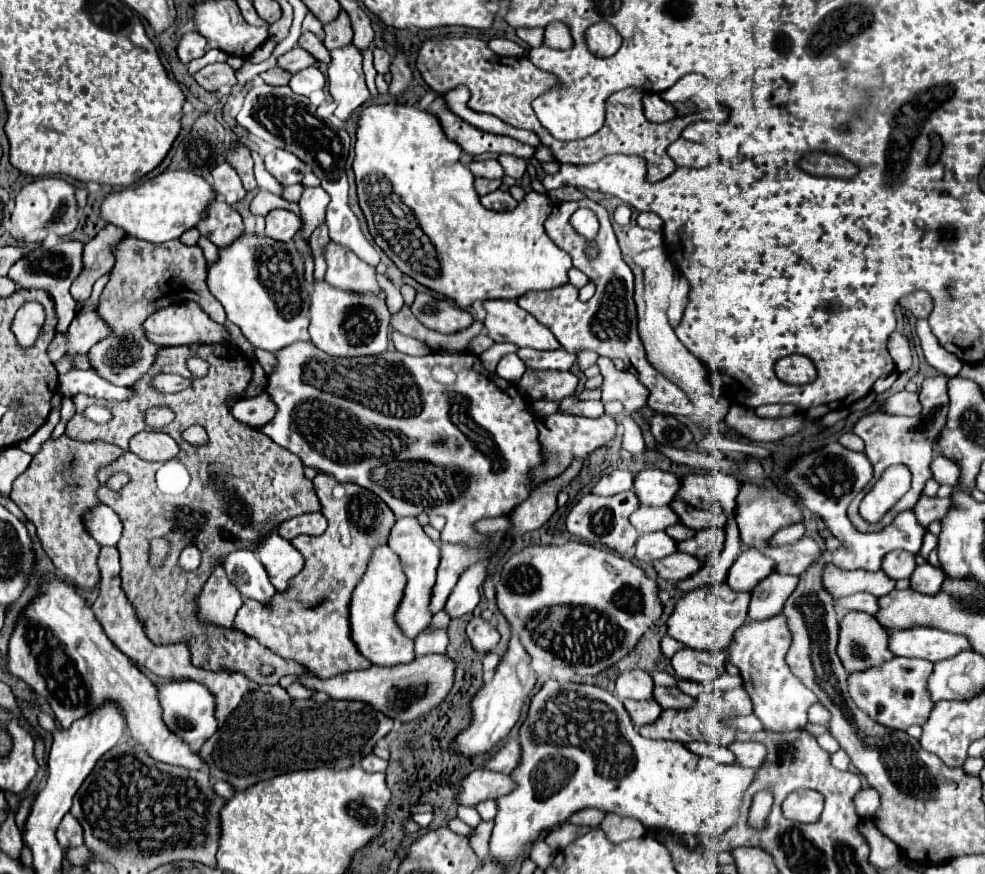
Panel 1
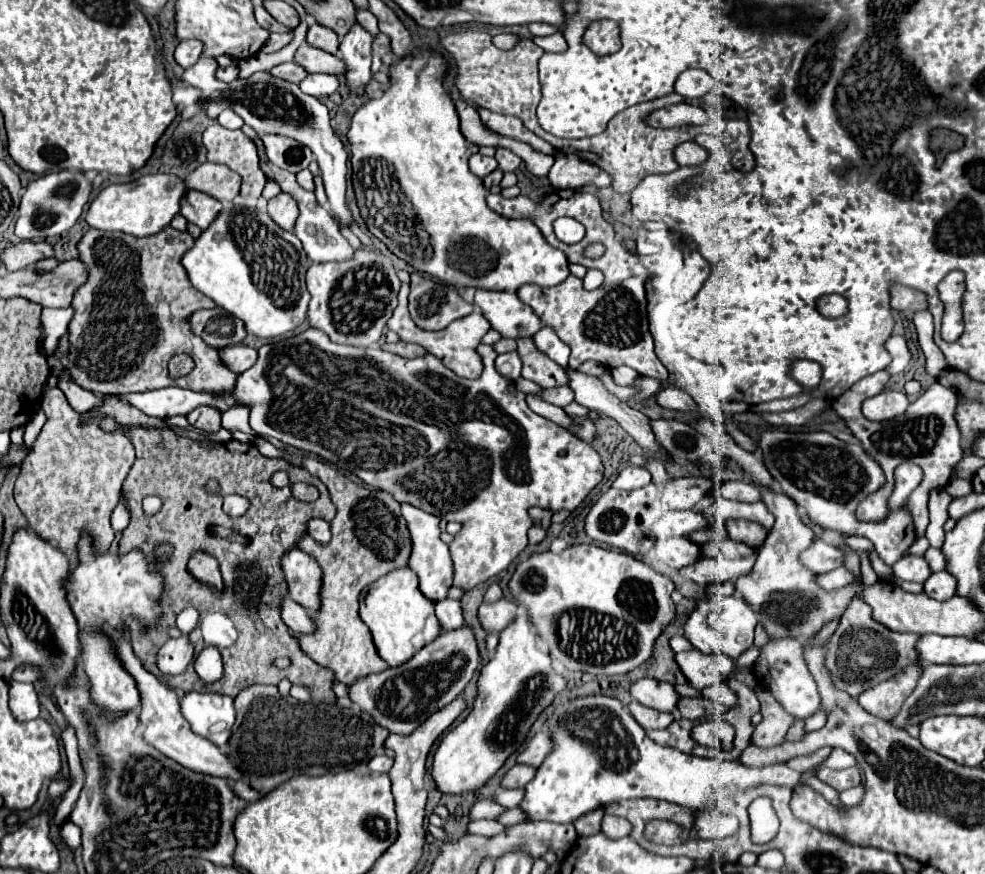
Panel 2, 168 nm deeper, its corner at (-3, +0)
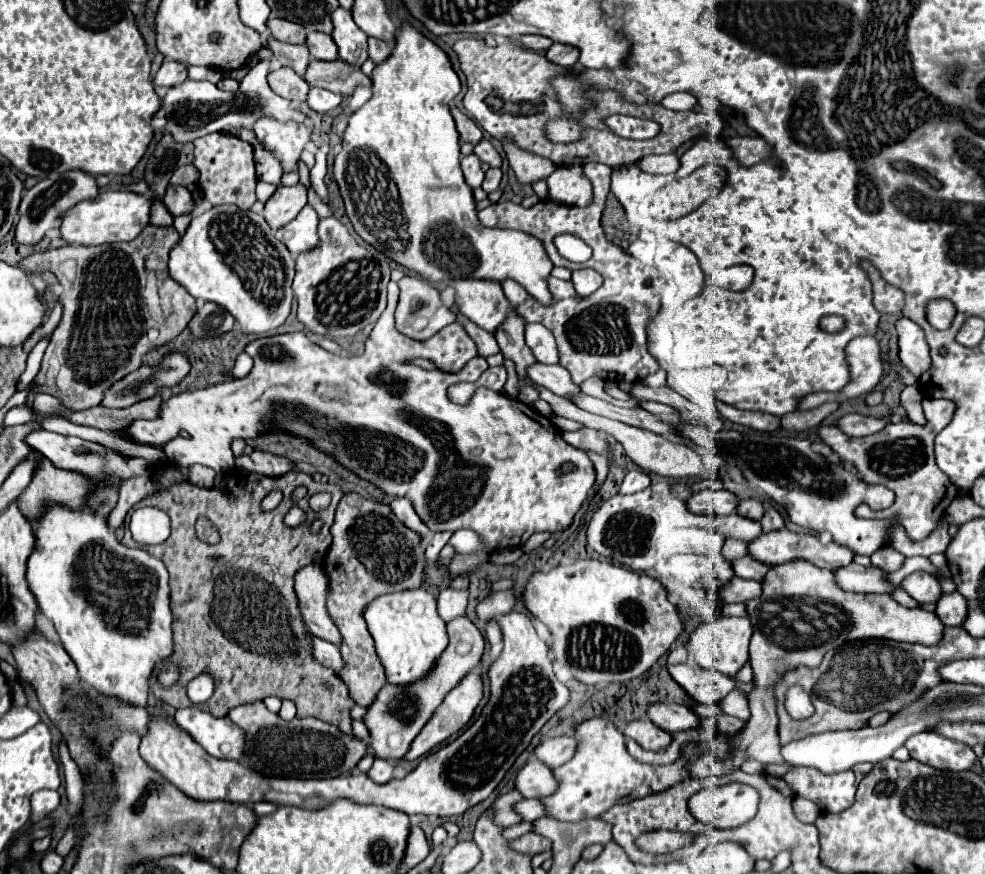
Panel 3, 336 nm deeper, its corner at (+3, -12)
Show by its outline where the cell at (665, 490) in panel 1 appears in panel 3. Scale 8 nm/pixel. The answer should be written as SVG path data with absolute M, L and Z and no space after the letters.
M701 490L691 494L687 500L687 510L693 514L711 514L711 516L727 516L737 508L735 494L727 490Z

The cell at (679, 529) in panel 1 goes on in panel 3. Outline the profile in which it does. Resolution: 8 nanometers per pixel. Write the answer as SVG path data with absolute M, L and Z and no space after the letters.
M727 538L725 544L723 544L721 554L723 554L725 560L735 560L739 556L745 556L747 554L747 542L735 540L735 538Z

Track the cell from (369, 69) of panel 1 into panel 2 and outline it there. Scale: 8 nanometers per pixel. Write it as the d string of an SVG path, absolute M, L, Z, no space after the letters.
M357 8L356 20L373 36L373 39L375 39L375 36L380 32L377 18L369 10L360 10Z

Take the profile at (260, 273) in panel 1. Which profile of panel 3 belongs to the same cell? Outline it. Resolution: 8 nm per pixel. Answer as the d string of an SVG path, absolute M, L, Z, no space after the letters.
M213 206L211 210L193 216L177 248L173 248L169 254L169 276L181 284L195 300L215 302L231 312L241 332L245 334L267 336L285 324L295 300L295 292L291 288L295 278L295 258L289 254L287 246L275 238L275 232L269 228L261 214L255 214L251 210L241 212L235 206Z

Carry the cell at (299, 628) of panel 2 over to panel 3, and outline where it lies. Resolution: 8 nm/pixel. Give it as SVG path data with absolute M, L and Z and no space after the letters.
M309 636L309 644L311 644L311 652L313 652L313 658L331 668L331 670L341 670L343 662L341 662L341 656L339 656L339 648L327 640L321 640L317 636Z

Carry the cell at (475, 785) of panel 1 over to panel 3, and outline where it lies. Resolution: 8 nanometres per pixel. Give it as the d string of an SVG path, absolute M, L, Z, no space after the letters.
M529 760L515 778L515 788L523 794L523 798L543 798L555 792L557 784L551 776L551 770L539 760Z

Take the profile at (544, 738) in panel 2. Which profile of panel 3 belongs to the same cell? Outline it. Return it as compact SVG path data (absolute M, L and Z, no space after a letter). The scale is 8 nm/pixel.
M557 736L557 738L549 738L541 746L537 746L533 756L537 760L541 760L547 768L553 770L553 768L565 764L573 756L573 752L575 752L575 738Z

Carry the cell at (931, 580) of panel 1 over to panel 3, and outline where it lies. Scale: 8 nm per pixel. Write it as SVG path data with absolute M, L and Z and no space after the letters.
M959 592L941 594L941 598L935 604L935 614L945 626L961 626L967 614L967 600L959 596Z

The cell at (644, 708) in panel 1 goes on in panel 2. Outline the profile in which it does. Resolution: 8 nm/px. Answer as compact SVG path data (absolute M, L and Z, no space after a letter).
M633 700L629 704L629 712L643 726L643 730L663 730L673 722L673 714L657 712L653 708L647 708L647 706L639 704L637 700Z

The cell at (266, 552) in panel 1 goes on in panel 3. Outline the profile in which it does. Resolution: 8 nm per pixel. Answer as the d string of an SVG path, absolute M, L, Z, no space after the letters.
M309 564L301 568L293 578L295 578L295 594L299 600L299 610L307 630L327 642L337 644L341 640L339 630L335 628L333 620L325 610L327 584L329 584L327 574L323 572L321 566Z

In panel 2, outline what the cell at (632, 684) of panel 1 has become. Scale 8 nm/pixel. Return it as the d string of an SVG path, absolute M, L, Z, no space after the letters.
M643 678L643 680L635 682L631 686L631 696L653 710L671 712L671 714L677 712L677 702L681 700L681 696L677 694L673 684L659 682L653 678Z

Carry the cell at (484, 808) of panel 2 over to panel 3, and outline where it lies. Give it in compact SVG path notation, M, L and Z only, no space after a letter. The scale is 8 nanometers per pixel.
M509 790L507 794L499 796L499 798L489 806L491 818L493 818L493 822L495 822L497 826L505 828L505 826L513 826L513 824L519 824L519 822L521 822L521 816L519 816L519 814L515 814L515 812L513 812L513 808L511 808L517 800L521 800L519 792Z

